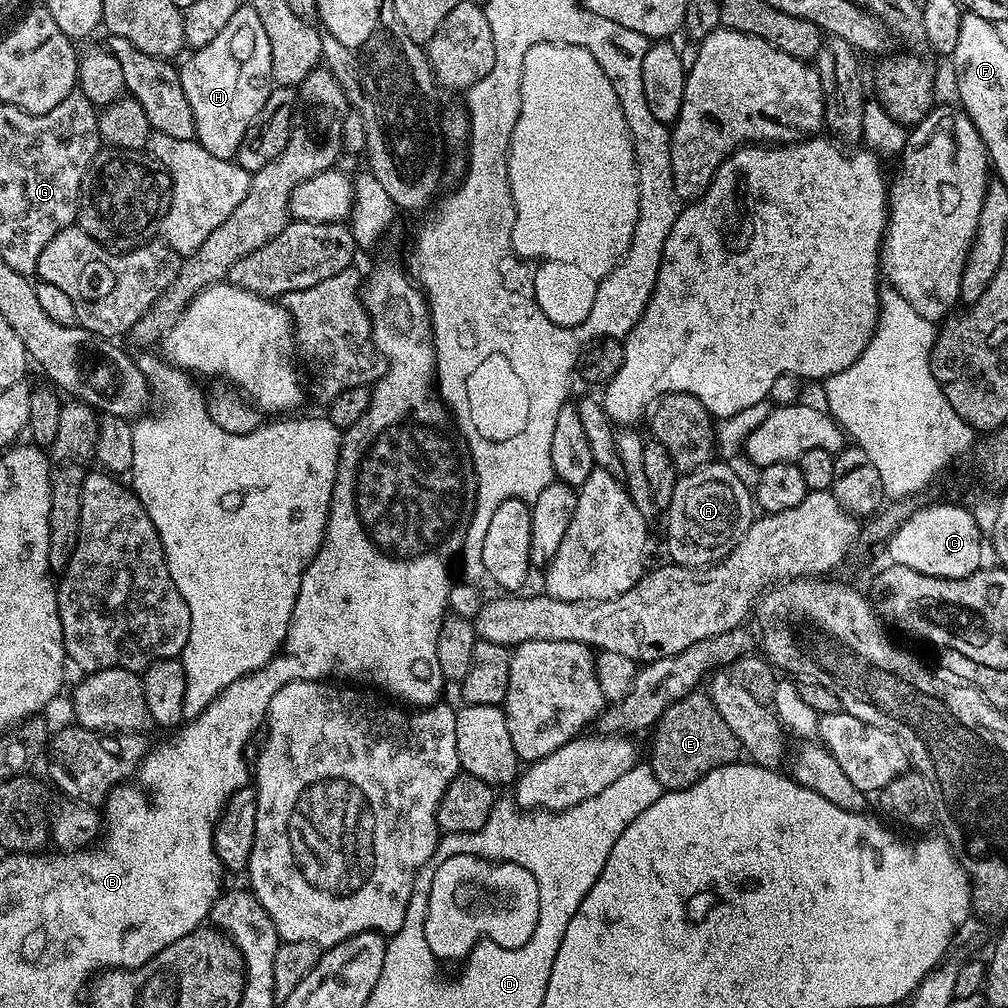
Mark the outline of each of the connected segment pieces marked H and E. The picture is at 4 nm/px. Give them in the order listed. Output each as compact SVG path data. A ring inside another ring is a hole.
M245 2L238 10L234 10L230 22L226 22L225 28L214 37L214 42L206 42L206 46L195 49L191 55L184 65L179 65L178 71L182 94L186 94L186 102L190 102L190 114L194 114L195 139L206 150L210 150L214 158L231 160L246 130L256 120L262 106L266 106L266 98L274 87L270 70L270 38L266 38L266 29L262 22L258 22L258 14L254 14L251 6Z
M700 690L678 698L656 721L651 729L652 749L646 763L654 778L658 778L661 789L677 792L698 783L710 770L724 764L737 763L742 749L734 730L722 722L722 714L712 705L712 700Z

